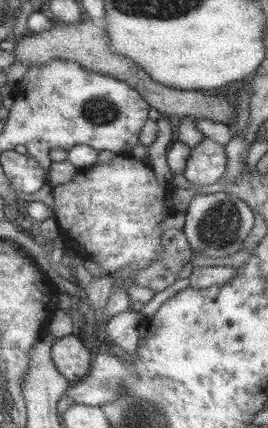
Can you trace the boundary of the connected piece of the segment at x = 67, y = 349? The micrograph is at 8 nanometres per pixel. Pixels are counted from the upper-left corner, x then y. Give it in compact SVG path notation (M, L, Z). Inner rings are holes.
M68 335L54 340L50 360L66 380L79 381L90 368L90 352L82 344L82 337Z

